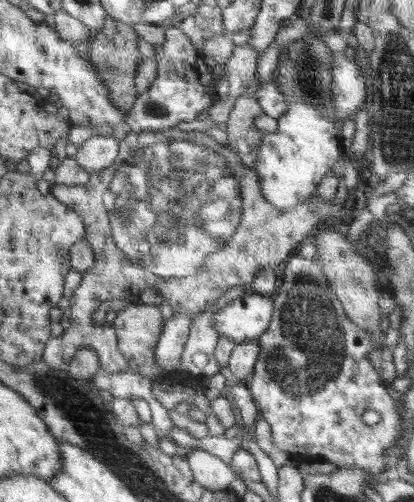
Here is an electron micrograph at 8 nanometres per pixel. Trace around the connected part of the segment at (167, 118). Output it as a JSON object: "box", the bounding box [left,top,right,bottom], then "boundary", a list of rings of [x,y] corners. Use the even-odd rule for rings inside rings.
{"box":[127,24,218,132],"boundary":[[[171,24],[164,26],[165,40],[162,45],[153,46],[155,60],[158,63],[158,78],[147,92],[138,94],[135,108],[128,112],[127,123],[133,132],[158,131],[173,128],[179,122],[193,120],[201,114],[213,96],[218,98],[213,86],[213,78],[209,78],[204,60],[199,58],[193,48],[193,41],[181,28]],[[207,76],[207,78],[205,78]]]}

